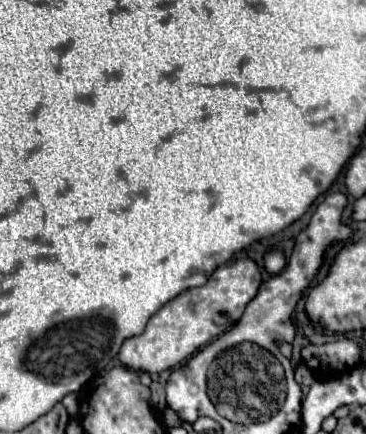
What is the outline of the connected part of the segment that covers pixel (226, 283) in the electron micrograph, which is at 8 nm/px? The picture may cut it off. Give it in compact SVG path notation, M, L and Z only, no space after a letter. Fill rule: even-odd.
M237 259L221 265L205 285L177 295L149 319L141 335L127 339L119 351L121 363L129 369L147 373L161 373L183 363L241 319L247 303L257 295L261 281L261 271L251 259Z

